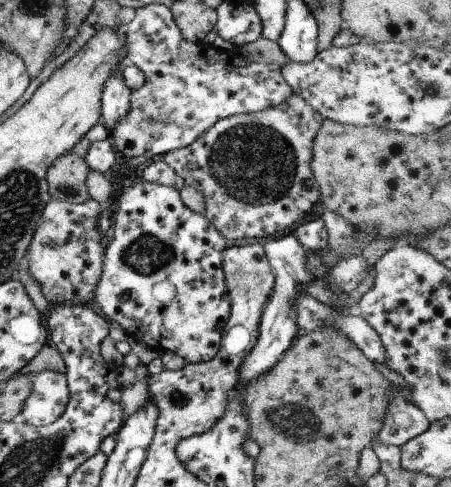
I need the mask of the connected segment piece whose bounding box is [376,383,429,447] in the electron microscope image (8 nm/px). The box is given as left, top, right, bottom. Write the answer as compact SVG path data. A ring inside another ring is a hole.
M393 383L391 394L393 396L385 408L385 416L376 436L381 444L400 447L413 436L425 432L429 422L415 404L403 398L401 390Z

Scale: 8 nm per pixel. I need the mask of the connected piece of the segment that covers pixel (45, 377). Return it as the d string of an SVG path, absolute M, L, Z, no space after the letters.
M41 370L31 374L31 392L21 406L25 423L34 427L49 426L63 414L68 403L65 372Z

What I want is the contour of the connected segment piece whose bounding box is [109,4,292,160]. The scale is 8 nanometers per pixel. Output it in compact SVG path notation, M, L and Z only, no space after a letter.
M148 4L147 6L143 6L143 8L137 8L133 18L131 18L131 21L125 26L124 36L125 42L127 42L127 58L133 63L134 70L138 71L138 73L142 73L145 78L143 86L140 86L140 84L134 85L130 91L129 110L127 110L127 114L113 126L113 130L109 131L109 139L112 141L112 147L117 150L120 157L126 158L125 160L127 160L127 158L137 157L142 157L145 160L161 158L161 156L167 154L167 152L189 146L199 134L205 132L207 128L221 118L227 118L227 116L233 116L235 114L261 112L261 110L265 110L265 108L269 108L269 106L281 104L285 98L289 98L292 94L291 88L287 86L287 82L285 82L283 76L281 76L282 66L279 66L277 62L269 62L269 64L249 62L249 60L245 60L243 56L237 54L234 50L217 50L217 48L213 46L202 45L198 42L185 42L183 36L179 34L179 28L175 26L171 11L164 5Z

